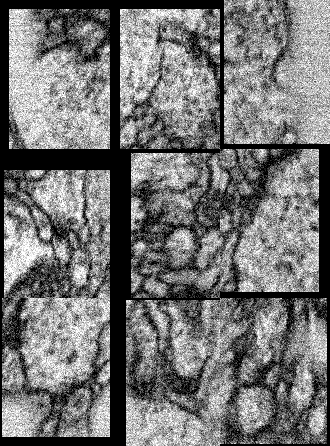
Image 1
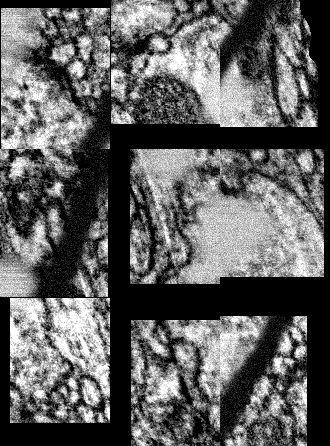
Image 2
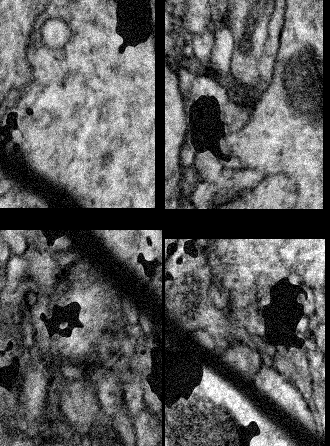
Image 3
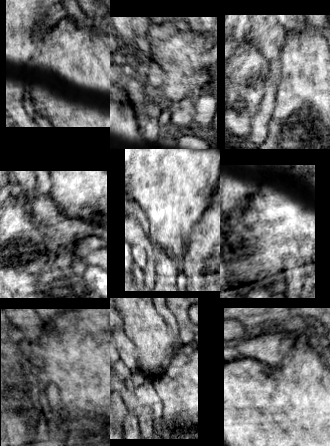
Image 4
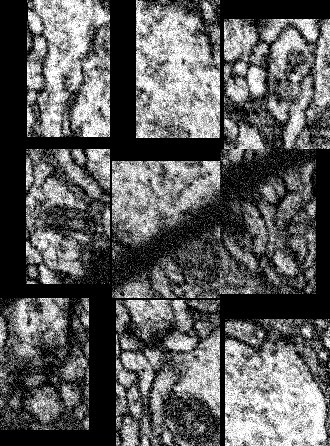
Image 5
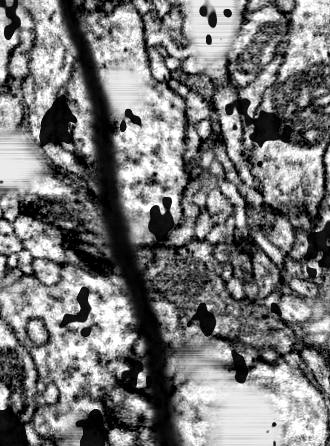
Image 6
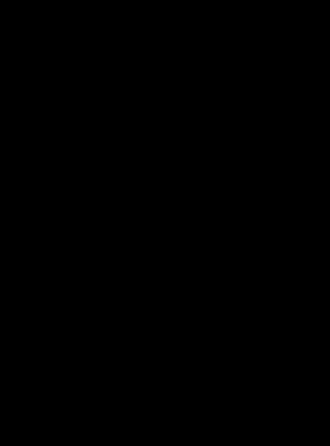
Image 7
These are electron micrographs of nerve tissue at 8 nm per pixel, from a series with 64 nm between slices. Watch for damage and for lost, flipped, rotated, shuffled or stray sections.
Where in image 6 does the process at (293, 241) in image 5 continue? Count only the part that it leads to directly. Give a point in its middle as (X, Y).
(304, 288)

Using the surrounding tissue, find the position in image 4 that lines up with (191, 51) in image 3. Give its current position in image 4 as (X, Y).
(168, 118)

